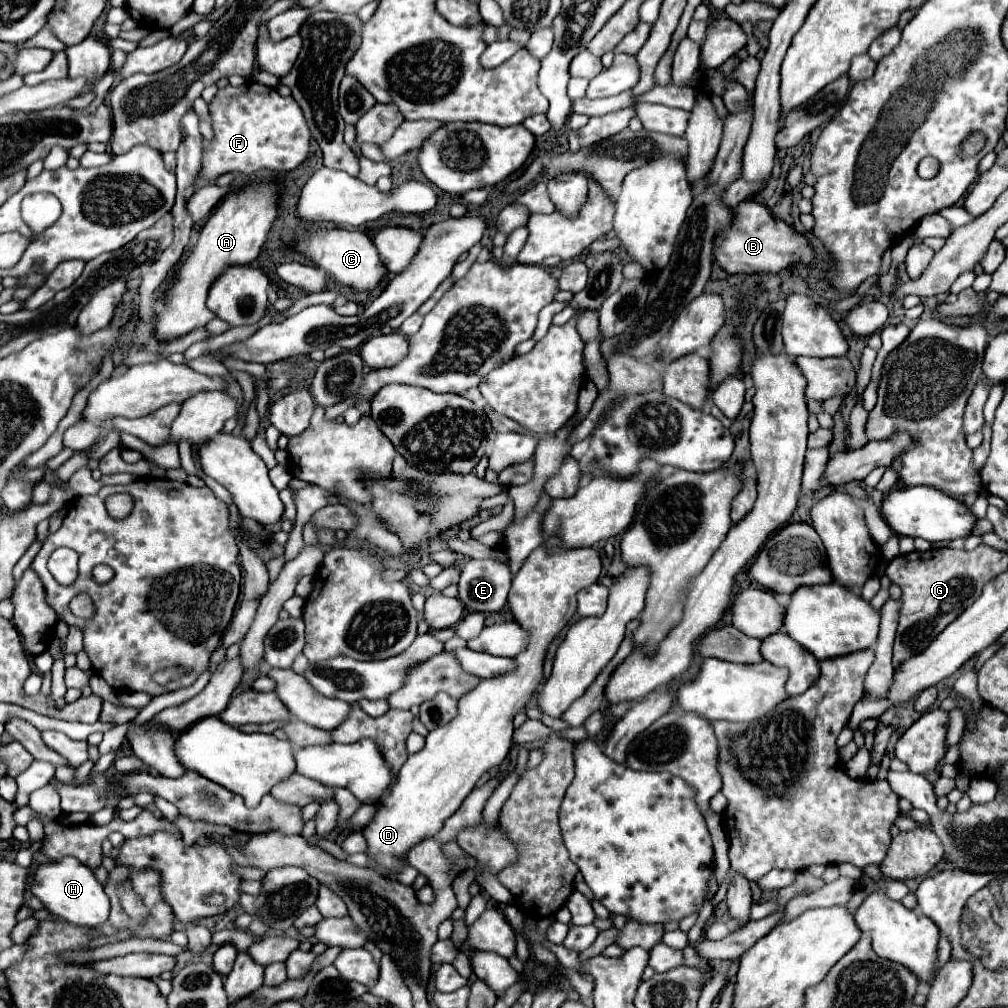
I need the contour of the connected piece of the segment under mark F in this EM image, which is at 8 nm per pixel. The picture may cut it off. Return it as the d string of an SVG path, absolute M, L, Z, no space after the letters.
M256 82L236 88L228 84L216 92L208 108L214 136L206 144L202 168L198 172L204 182L212 182L228 172L246 176L264 168L288 172L298 168L308 158L310 130L298 102L292 96L282 98L274 88Z

